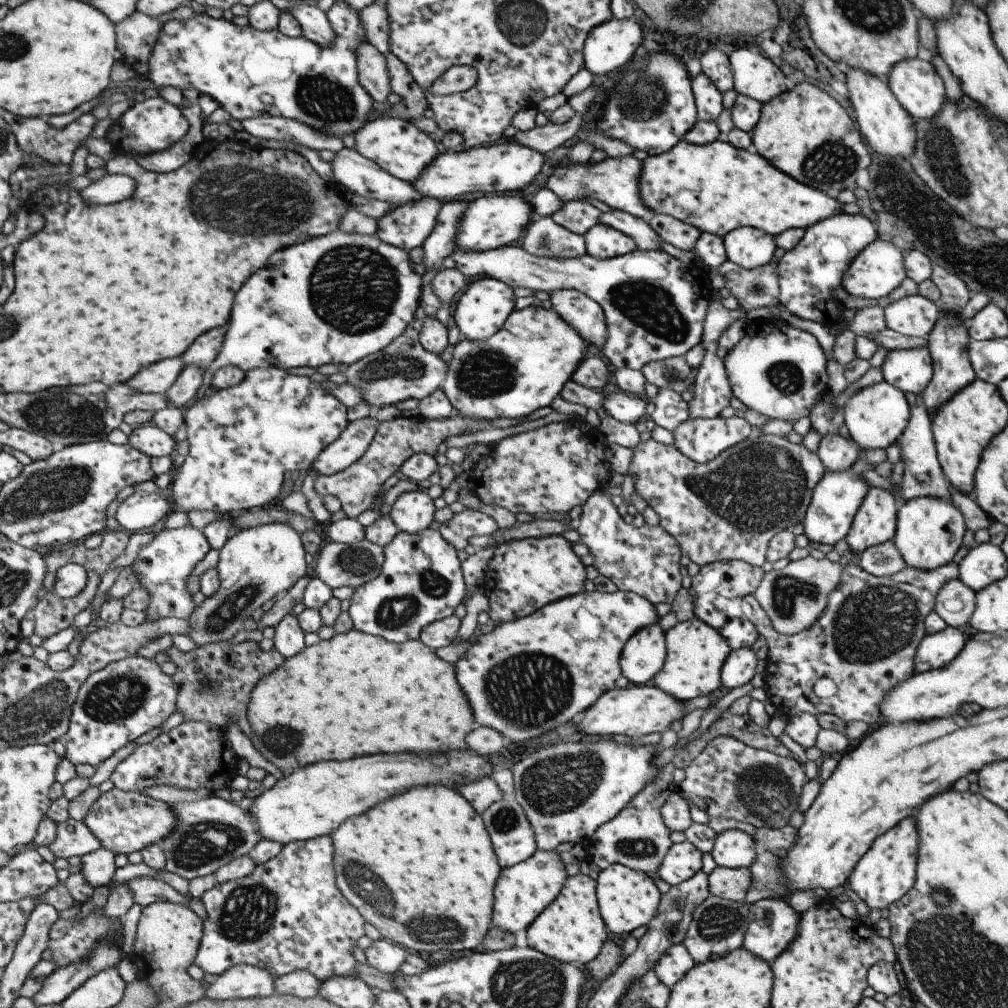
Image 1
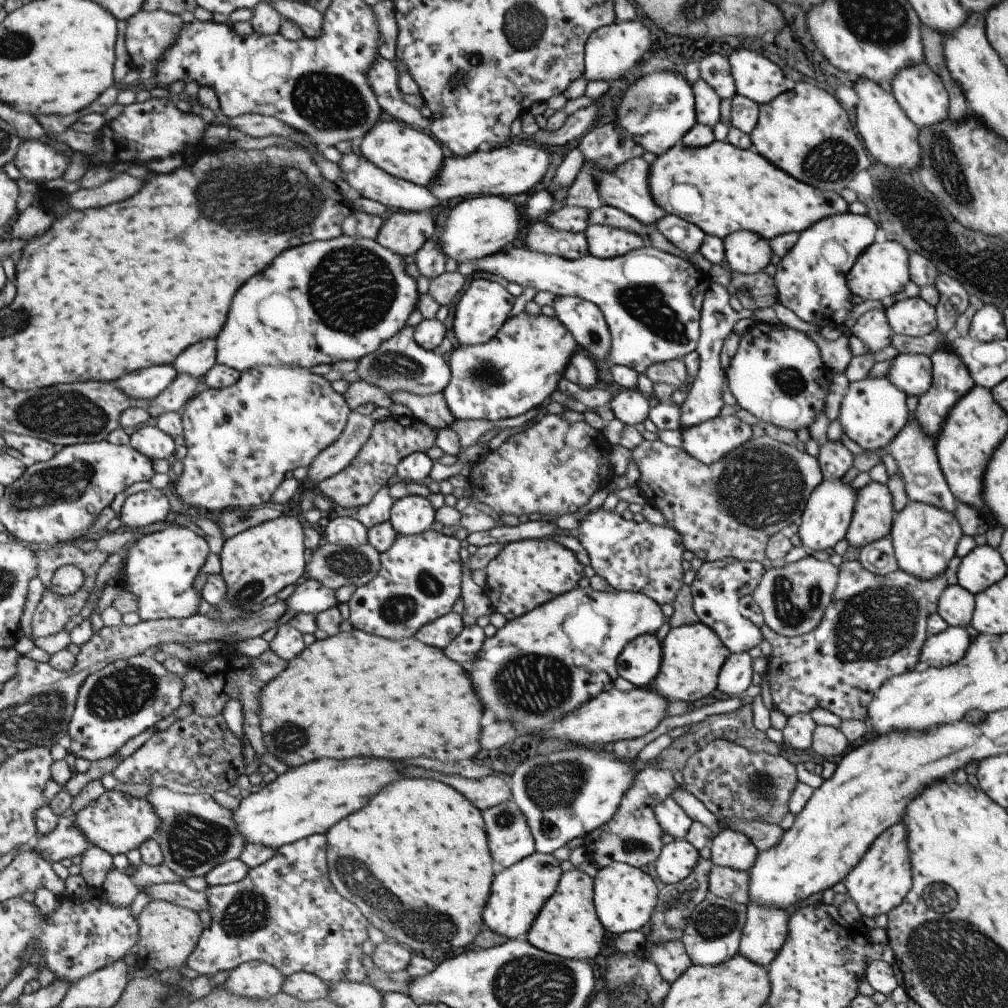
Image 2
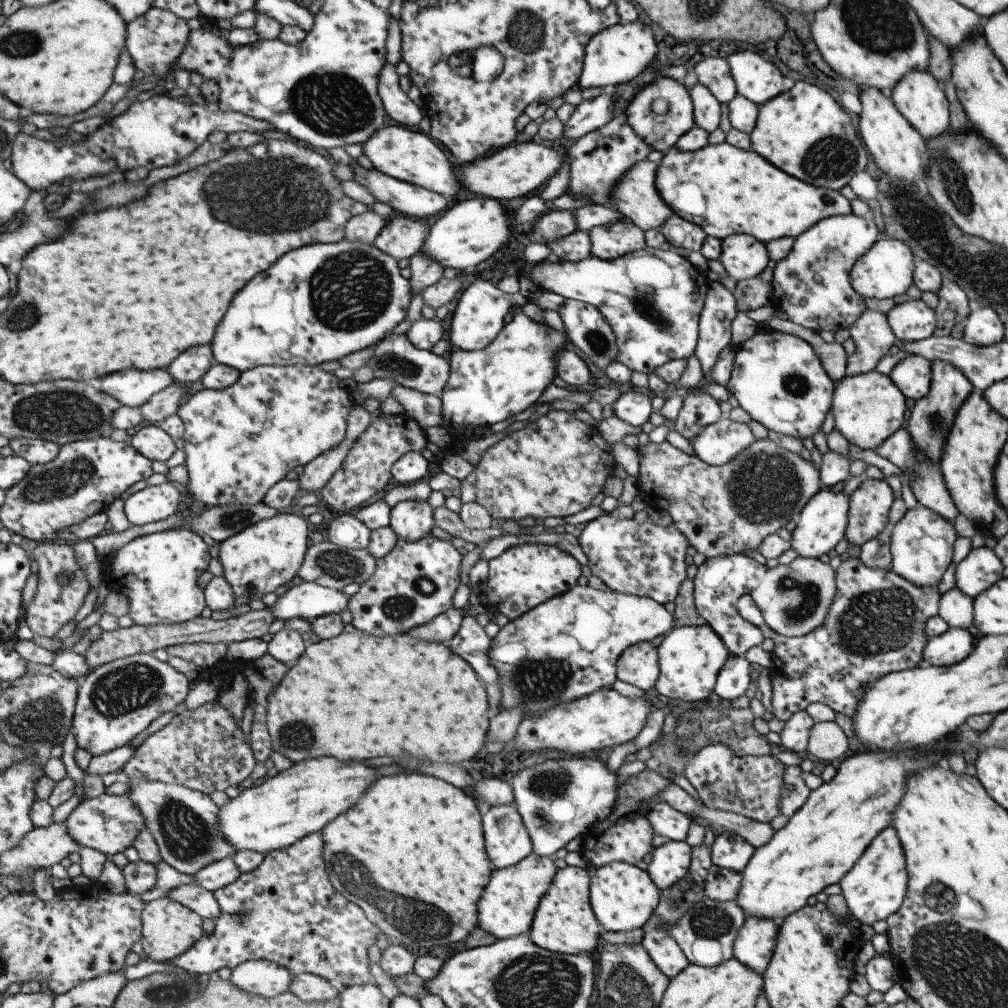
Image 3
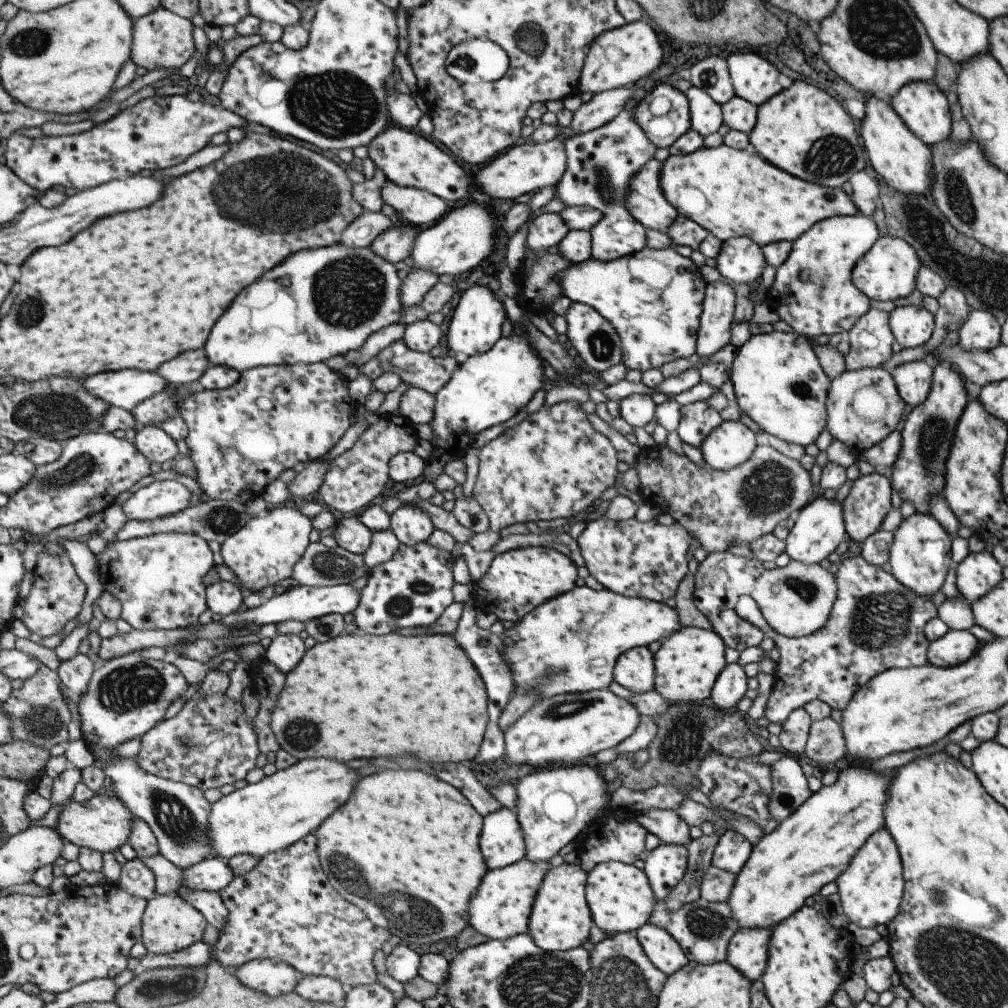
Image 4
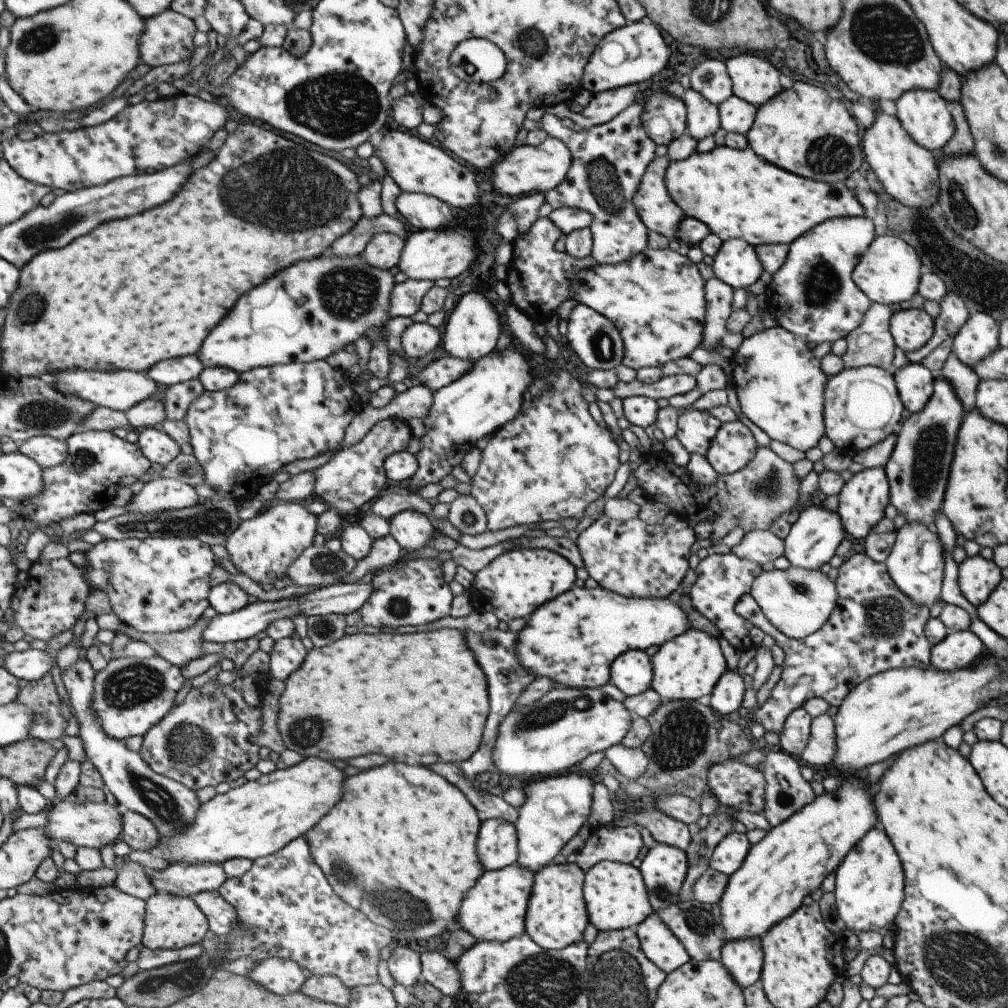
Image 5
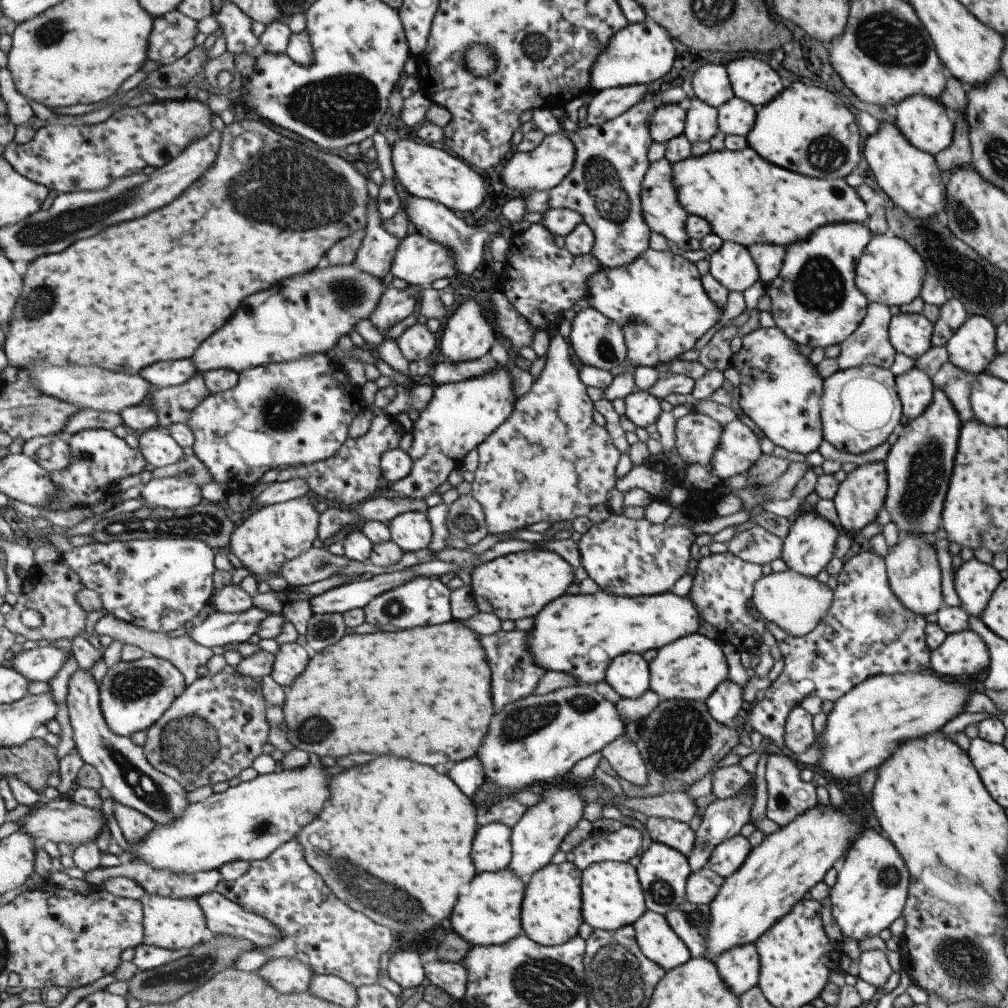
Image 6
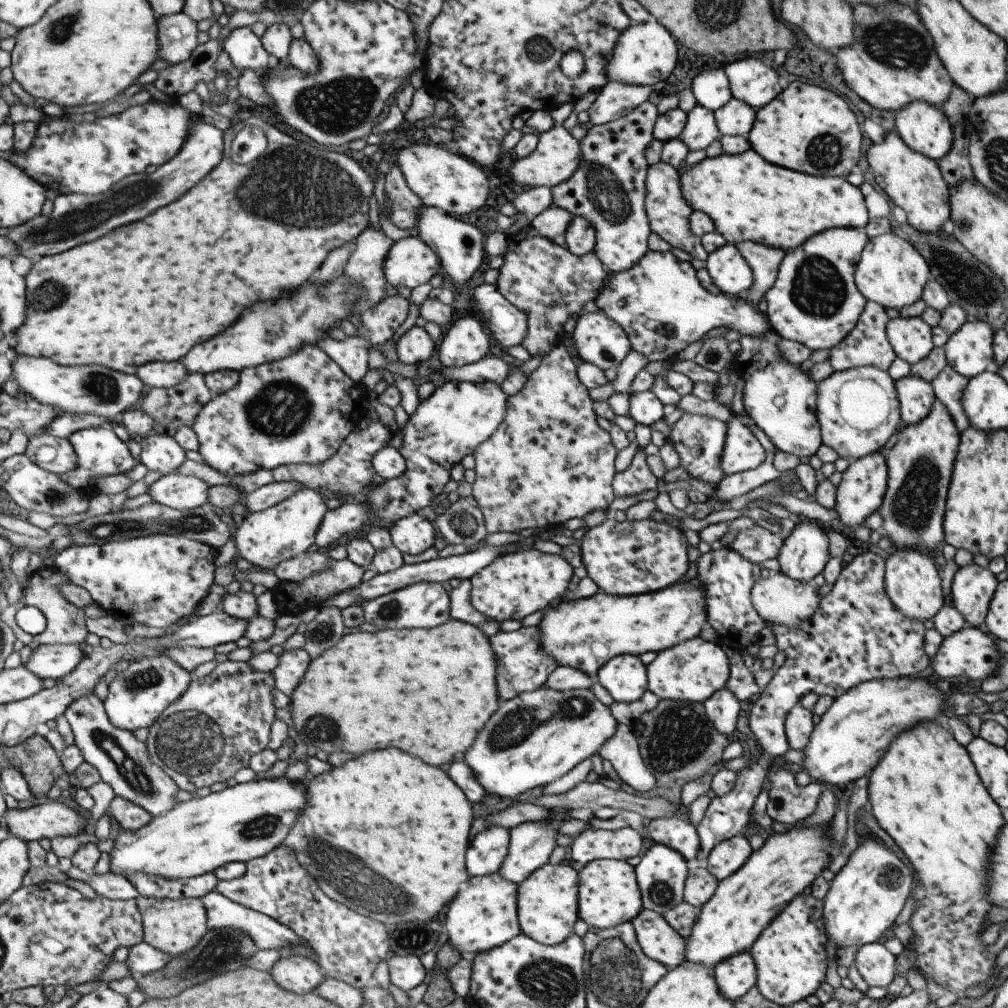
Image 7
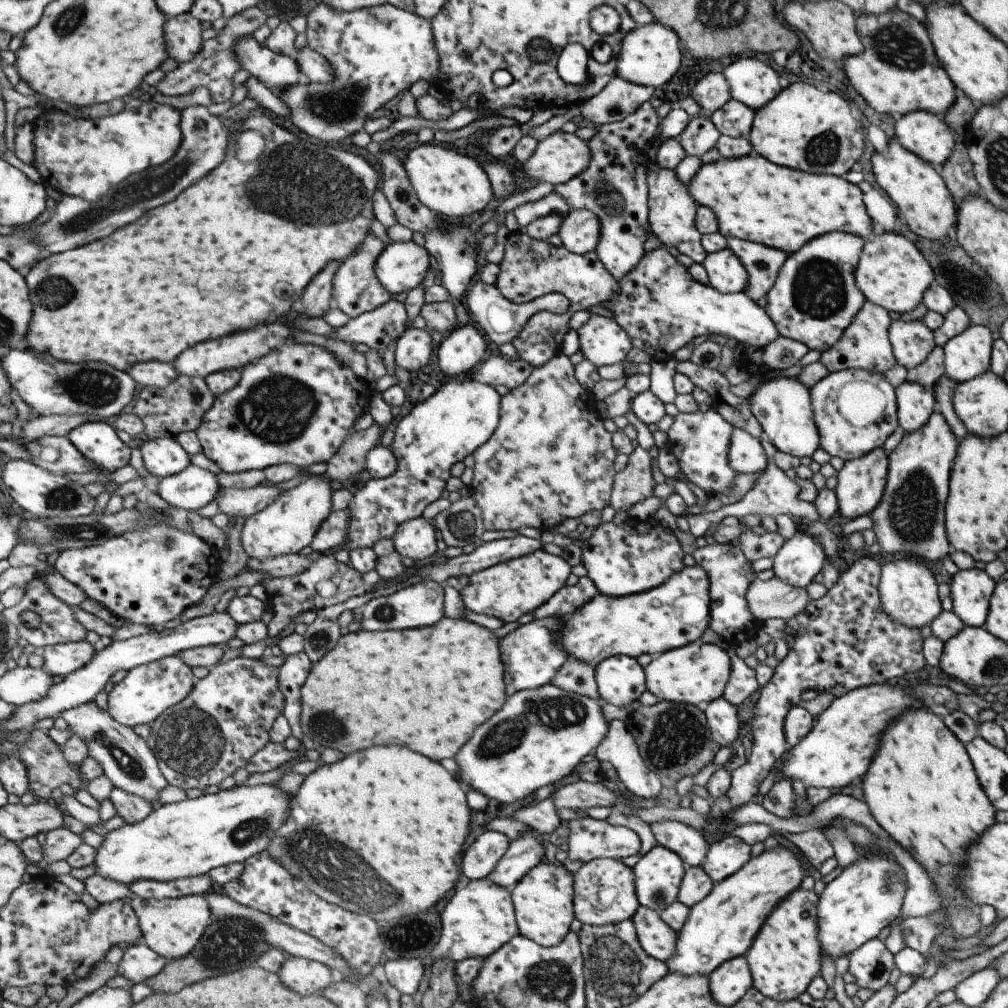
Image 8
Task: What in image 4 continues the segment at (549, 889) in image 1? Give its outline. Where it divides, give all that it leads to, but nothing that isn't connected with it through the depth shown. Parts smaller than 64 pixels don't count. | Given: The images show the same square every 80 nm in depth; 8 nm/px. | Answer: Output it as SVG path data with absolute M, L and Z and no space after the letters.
M525 860L507 866L503 869L496 869L487 872L486 877L477 890L474 898L469 904L469 924L473 926L479 934L485 934L488 939L508 940L509 938L527 933L529 929L530 911L533 909L535 894L538 893L539 886L542 885L543 876L550 868L548 862L529 862Z

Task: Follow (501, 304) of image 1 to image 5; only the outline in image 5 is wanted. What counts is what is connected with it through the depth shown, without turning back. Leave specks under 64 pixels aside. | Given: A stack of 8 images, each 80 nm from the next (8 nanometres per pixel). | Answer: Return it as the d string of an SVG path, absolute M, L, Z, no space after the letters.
M469 291L457 302L455 310L447 315L442 340L445 350L450 355L475 362L483 359L483 356L489 356L489 352L497 348L497 342L501 338L501 312L497 312L493 300L494 298L488 294Z

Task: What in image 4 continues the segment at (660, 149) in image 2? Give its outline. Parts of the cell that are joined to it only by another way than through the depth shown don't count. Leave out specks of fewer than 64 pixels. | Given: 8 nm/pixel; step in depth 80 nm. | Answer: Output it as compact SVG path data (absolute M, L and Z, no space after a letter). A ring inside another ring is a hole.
M657 84L633 110L635 122L655 149L667 149L690 130L687 98L669 84ZM658 96L666 98L670 106L668 112L661 116L651 114L648 107L651 100Z

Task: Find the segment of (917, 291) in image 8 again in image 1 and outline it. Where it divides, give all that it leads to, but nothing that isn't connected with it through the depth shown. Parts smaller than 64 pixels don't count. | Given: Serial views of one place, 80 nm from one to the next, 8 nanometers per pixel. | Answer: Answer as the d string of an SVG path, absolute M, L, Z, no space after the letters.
M875 239L851 259L842 274L841 288L851 296L858 296L860 300L866 300L868 303L876 302L881 296L888 295L891 290L899 286L901 280L905 278L903 255L904 251L898 249L891 241Z

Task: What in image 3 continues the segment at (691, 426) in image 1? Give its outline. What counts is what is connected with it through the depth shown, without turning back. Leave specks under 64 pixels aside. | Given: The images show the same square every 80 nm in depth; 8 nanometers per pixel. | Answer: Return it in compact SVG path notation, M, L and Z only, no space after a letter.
M723 415L717 422L703 426L689 444L694 456L704 464L723 466L739 458L754 442L755 437L746 424L733 422Z

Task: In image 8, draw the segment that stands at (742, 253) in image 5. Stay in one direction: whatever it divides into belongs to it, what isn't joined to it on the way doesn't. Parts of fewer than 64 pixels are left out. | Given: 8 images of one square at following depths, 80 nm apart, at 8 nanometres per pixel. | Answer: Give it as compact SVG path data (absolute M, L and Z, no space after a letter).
M724 249L706 253L702 262L708 284L720 293L741 292L747 284L747 271L742 262L729 250Z

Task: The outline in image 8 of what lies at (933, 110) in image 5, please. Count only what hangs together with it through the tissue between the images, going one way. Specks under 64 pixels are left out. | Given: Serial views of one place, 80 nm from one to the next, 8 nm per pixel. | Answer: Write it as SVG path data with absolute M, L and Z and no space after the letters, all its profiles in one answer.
M916 110L896 117L894 136L905 150L939 168L951 154L953 131L941 115Z

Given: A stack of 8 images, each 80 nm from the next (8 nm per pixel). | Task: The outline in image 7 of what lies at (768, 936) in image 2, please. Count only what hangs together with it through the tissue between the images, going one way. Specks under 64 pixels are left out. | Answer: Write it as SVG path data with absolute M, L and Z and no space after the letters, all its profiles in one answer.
M749 951L724 958L714 966L713 972L720 995L731 1002L756 986L756 968Z

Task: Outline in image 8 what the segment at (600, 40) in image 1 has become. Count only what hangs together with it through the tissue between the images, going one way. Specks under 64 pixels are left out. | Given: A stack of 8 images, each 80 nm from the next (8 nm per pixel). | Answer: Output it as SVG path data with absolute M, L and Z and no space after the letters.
M655 20L645 26L636 26L624 34L619 46L614 73L617 77L636 85L653 88L661 86L675 74L680 63L680 40L673 30L661 26Z

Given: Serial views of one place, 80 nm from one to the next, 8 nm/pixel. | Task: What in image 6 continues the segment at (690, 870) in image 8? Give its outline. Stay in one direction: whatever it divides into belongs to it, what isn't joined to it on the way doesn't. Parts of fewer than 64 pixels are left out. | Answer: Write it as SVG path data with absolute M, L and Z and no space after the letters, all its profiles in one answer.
M707 866L696 873L691 872L685 883L685 900L698 905L708 905L715 898L723 879Z

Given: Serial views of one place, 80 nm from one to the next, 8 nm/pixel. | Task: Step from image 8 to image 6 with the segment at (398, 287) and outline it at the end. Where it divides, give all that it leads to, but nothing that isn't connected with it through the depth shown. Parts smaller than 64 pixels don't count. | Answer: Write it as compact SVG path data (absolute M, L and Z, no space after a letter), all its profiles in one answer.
M417 231L401 241L391 273L409 285L425 289L439 278L458 280L456 252Z

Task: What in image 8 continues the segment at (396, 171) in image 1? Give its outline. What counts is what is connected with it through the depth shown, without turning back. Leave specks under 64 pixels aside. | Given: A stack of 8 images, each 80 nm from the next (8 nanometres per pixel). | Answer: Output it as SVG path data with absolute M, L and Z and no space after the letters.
M423 143L408 152L403 160L419 200L441 218L458 221L465 216L485 210L495 196L494 185L476 157L459 154L439 144Z

